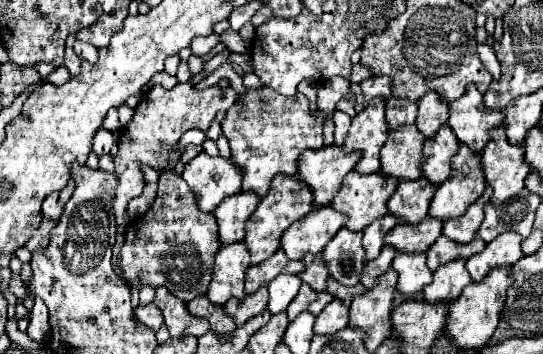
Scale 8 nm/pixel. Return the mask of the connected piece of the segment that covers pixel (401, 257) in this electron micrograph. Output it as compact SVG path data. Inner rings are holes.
M397 253L391 267L399 273L397 289L405 295L421 291L431 281L431 275L433 275L427 267L427 255L425 253L417 253L417 255Z

